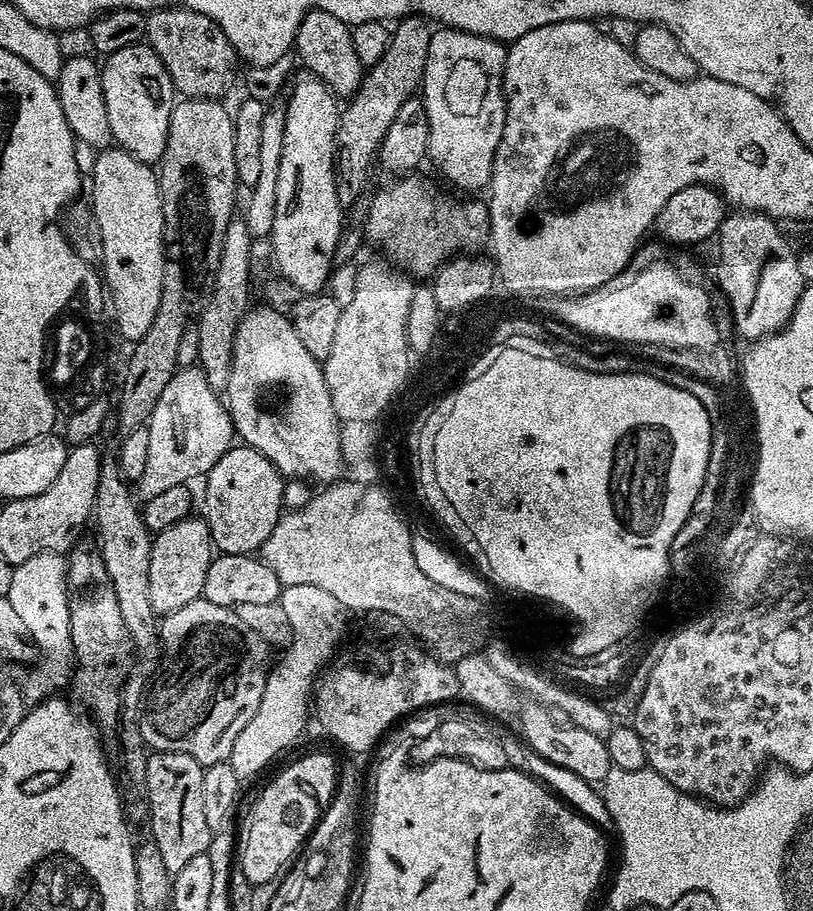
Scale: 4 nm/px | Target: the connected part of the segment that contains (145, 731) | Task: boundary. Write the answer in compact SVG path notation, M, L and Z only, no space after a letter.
M201 598L186 602L182 610L174 610L174 614L159 621L154 641L156 665L152 668L152 677L149 675L146 680L142 715L138 721L140 733L149 749L190 754L194 762L205 766L222 764L227 761L230 750L234 750L238 733L246 727L250 718L254 718L254 714L258 714L264 693L265 669L260 669L256 665L259 663L242 651L226 620L224 625L220 616L223 616L221 608L214 606L214 602Z

